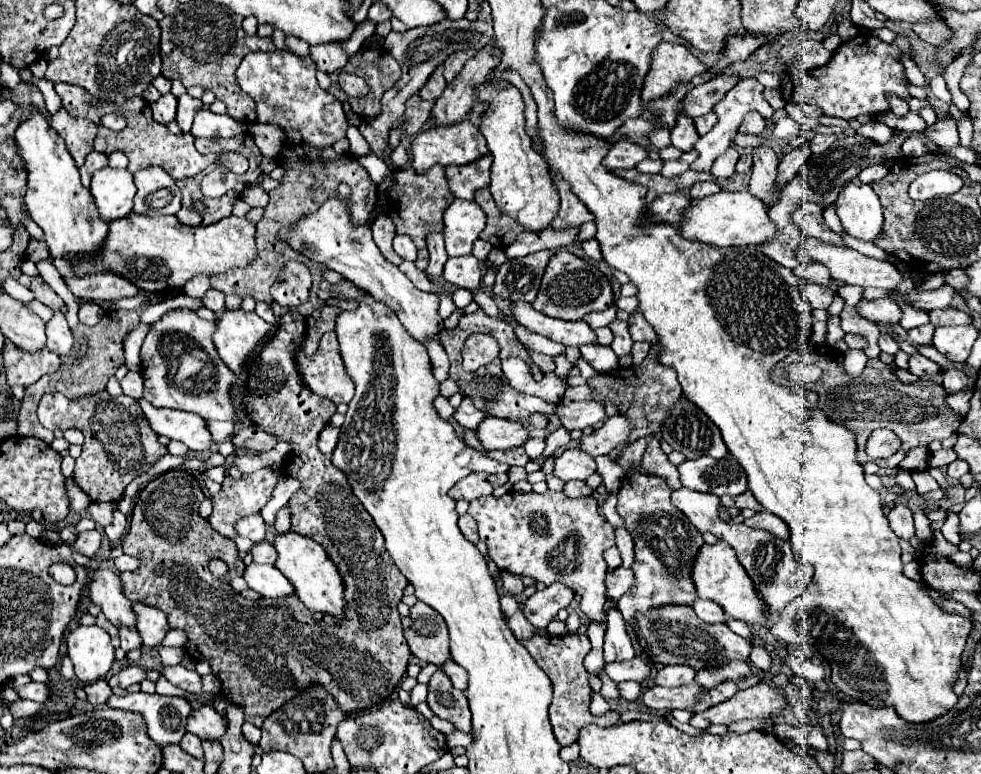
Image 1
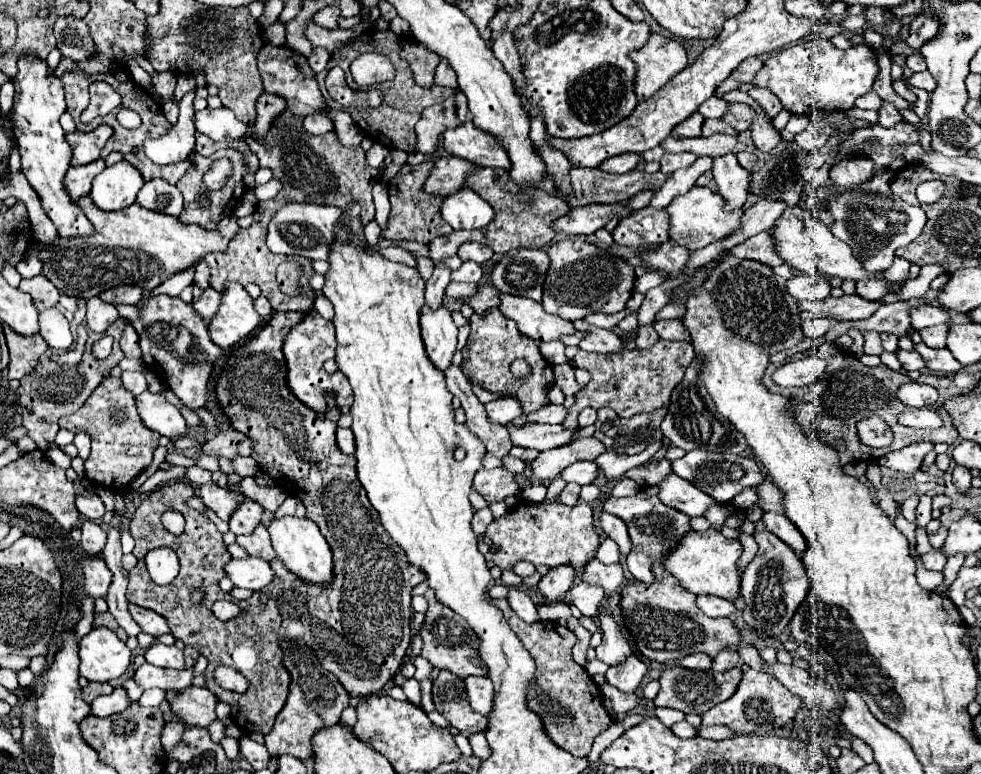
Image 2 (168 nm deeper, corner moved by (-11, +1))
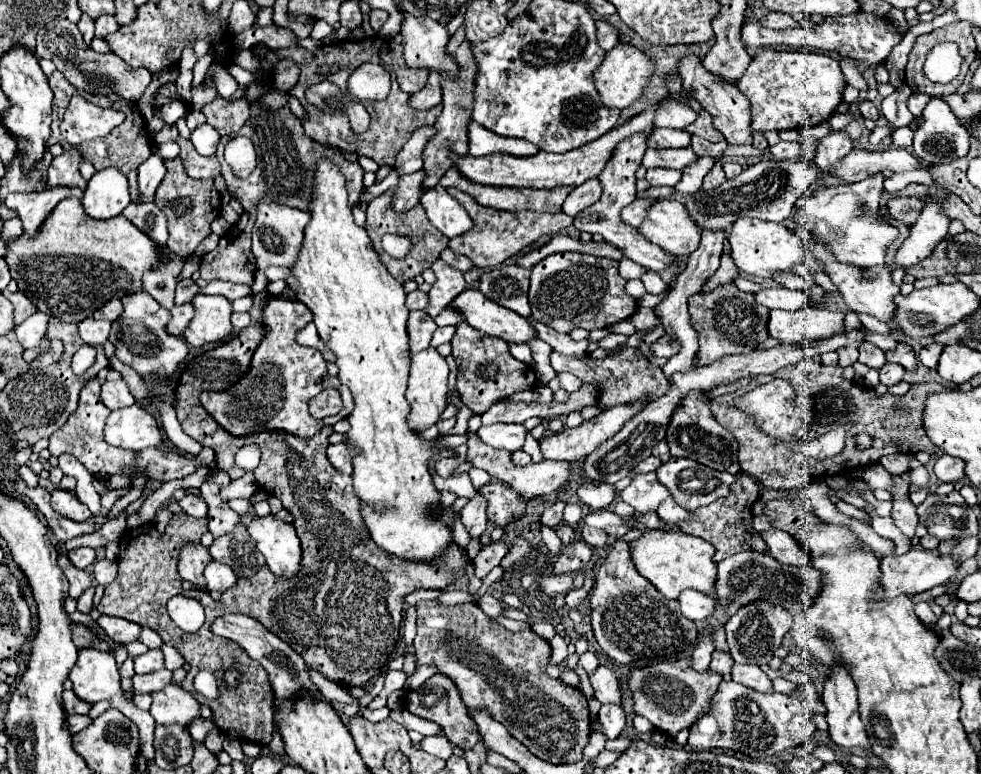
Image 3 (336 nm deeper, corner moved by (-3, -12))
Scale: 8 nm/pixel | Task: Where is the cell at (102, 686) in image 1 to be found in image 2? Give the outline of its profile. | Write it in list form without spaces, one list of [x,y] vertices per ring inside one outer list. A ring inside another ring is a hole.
[[[88,683],[84,689],[82,689],[82,699],[86,703],[92,703],[96,697],[100,695],[110,695],[114,691],[114,687],[110,683]]]

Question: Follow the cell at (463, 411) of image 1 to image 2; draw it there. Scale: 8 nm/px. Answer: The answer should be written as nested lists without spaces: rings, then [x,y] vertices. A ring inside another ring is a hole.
[[[504,397],[504,399],[488,403],[486,413],[488,413],[490,421],[500,423],[500,425],[508,425],[512,419],[522,415],[522,403],[516,397]]]

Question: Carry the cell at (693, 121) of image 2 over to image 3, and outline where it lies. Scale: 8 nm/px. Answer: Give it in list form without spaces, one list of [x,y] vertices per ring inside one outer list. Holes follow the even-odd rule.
[[[658,128],[648,138],[650,148],[688,148],[690,146],[690,134],[686,130],[674,130],[674,128]]]

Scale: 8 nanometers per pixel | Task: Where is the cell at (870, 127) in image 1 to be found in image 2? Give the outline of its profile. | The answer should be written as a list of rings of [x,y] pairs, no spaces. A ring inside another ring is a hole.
[[[884,101],[884,103],[882,103],[882,107],[878,109],[878,123],[880,123],[880,125],[884,125],[884,127],[892,127],[892,125],[896,125],[898,121],[902,121],[902,117],[898,115],[896,107],[894,107],[892,103]]]

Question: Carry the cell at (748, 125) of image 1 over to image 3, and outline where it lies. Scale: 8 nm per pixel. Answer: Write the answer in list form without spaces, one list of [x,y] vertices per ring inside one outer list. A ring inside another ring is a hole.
[[[706,110],[698,112],[698,120],[696,120],[694,124],[686,126],[686,132],[696,134],[696,136],[700,136],[700,138],[706,138],[706,140],[710,140],[710,142],[720,142],[720,140],[724,138],[724,136],[714,128],[712,118],[710,118],[710,114],[708,114]]]

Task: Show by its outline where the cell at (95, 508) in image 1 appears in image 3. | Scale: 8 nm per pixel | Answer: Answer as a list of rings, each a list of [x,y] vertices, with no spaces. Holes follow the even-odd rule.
[[[58,488],[52,492],[52,508],[74,522],[86,522],[92,516],[90,510],[76,496],[72,496],[72,492]]]

